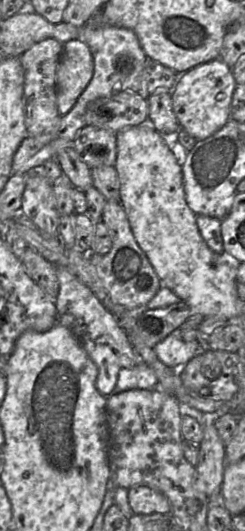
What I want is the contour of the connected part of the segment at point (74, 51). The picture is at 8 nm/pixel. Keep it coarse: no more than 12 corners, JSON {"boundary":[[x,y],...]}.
{"boundary":[[85,42],[63,44],[57,109],[65,116],[88,86],[93,59]]}

